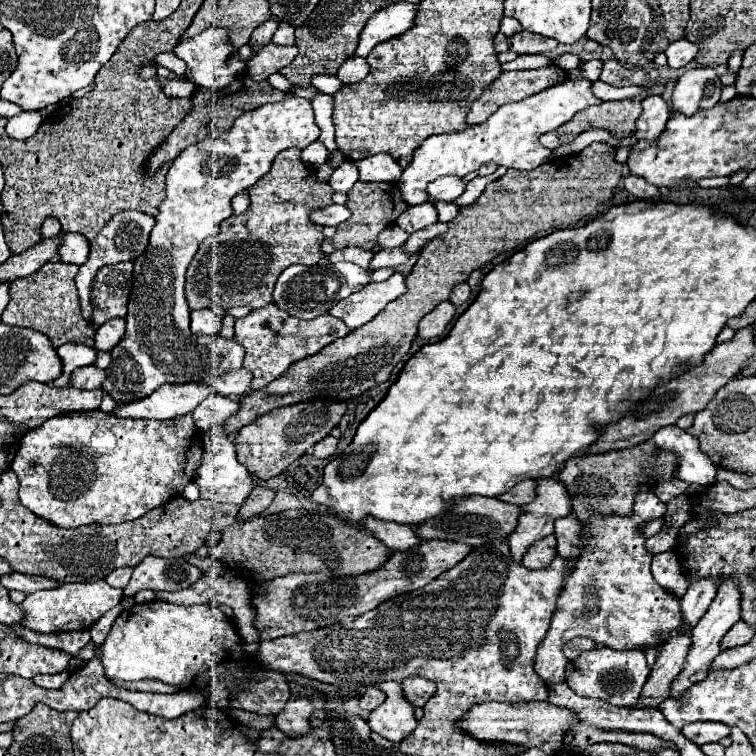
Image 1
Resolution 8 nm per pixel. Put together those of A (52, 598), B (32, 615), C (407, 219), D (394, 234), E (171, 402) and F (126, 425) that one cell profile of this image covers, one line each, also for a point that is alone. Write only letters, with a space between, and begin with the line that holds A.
A B
C
D
E
F

